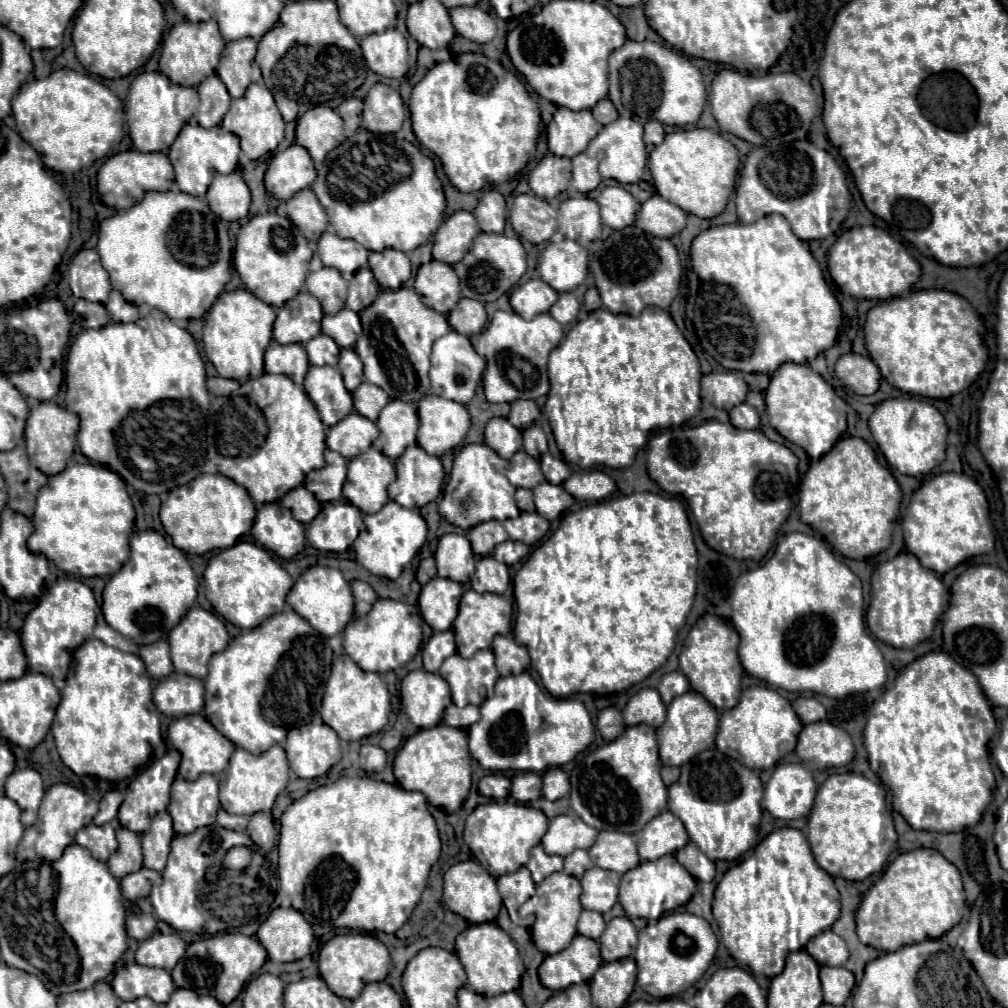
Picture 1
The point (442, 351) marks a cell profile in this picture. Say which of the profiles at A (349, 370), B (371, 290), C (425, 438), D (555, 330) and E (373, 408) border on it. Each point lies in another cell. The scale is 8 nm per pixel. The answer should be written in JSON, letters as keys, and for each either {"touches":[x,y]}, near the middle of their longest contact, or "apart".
{"A":"apart","B":"apart","C":{"touches":[447,398]},"D":{"touches":[484,367]},"E":"apart"}

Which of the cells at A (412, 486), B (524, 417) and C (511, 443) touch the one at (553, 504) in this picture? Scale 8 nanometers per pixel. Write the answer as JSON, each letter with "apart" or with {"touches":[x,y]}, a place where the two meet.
{"A":"apart","B":"apart","C":"apart"}

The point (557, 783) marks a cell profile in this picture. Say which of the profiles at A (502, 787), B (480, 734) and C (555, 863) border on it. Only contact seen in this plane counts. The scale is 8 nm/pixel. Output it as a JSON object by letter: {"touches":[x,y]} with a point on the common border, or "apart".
{"A":"apart","B":{"touches":[550,767]},"C":"apart"}

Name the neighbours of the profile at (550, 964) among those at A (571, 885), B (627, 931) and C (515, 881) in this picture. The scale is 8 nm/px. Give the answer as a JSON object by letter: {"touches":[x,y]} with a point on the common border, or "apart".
{"A":{"touches":[563,948]},"B":{"touches":[600,951]},"C":"apart"}

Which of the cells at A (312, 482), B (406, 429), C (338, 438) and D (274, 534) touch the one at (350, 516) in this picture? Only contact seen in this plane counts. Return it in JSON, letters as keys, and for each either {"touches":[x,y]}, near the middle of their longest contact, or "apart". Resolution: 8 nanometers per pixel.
{"A":{"touches":[332,501]},"B":"apart","C":"apart","D":{"touches":[305,536]}}

